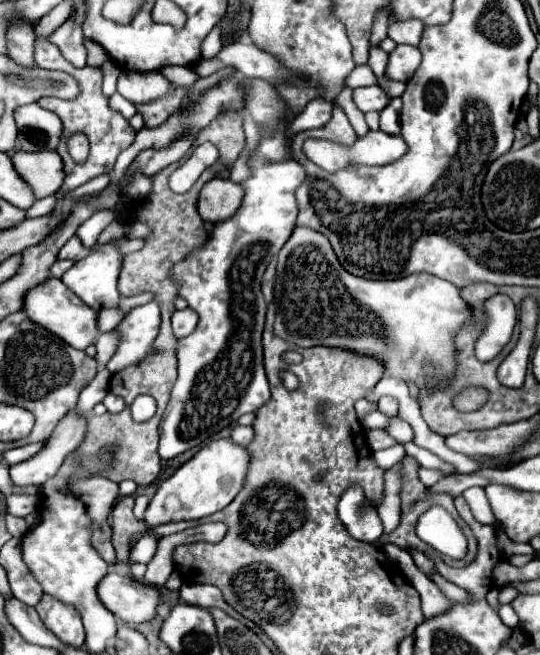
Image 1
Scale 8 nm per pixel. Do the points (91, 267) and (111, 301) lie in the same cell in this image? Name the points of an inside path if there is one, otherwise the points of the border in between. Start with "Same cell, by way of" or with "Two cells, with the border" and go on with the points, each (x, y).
Same cell, by way of (103, 284)

